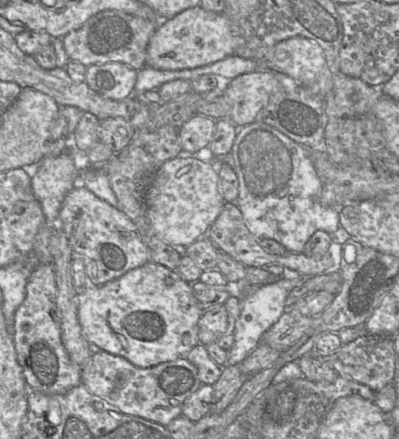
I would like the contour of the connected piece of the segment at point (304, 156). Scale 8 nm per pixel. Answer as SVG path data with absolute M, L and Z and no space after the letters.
M255 121L251 124L238 127L237 135L235 137L231 152L228 156L225 156L225 161L228 162L233 170L235 171L239 187L238 187L238 197L235 201L235 204L239 207L243 219L245 221L246 226L248 227L249 231L257 238L270 238L276 240L278 243L283 245L288 253L301 253L306 242L309 238L318 230L323 230L328 234L334 233L340 226L339 223L339 209L326 207L321 205L319 202L319 197L321 195L323 189L323 182L317 175L316 169L314 167L312 158L311 158L311 151L304 147L303 145L295 142L287 135L279 131L278 129L262 122L262 121Z

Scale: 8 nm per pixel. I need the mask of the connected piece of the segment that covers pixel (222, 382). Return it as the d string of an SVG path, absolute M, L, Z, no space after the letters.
M238 364L223 366L220 378L213 384L214 396L209 413L221 414L235 398L248 377L241 371Z

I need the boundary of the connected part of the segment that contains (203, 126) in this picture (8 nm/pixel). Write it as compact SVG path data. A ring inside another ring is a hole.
M195 114L178 129L183 152L195 153L207 148L215 132L216 120Z

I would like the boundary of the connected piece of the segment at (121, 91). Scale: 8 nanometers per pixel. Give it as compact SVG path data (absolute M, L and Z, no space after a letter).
M122 62L94 64L86 69L86 84L112 100L130 98L135 93L136 80L137 70Z

